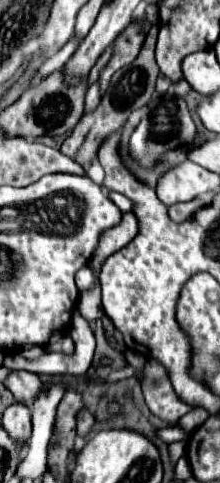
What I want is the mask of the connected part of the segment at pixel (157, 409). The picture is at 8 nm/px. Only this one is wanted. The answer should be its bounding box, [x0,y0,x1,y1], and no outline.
[142,359,192,425]

